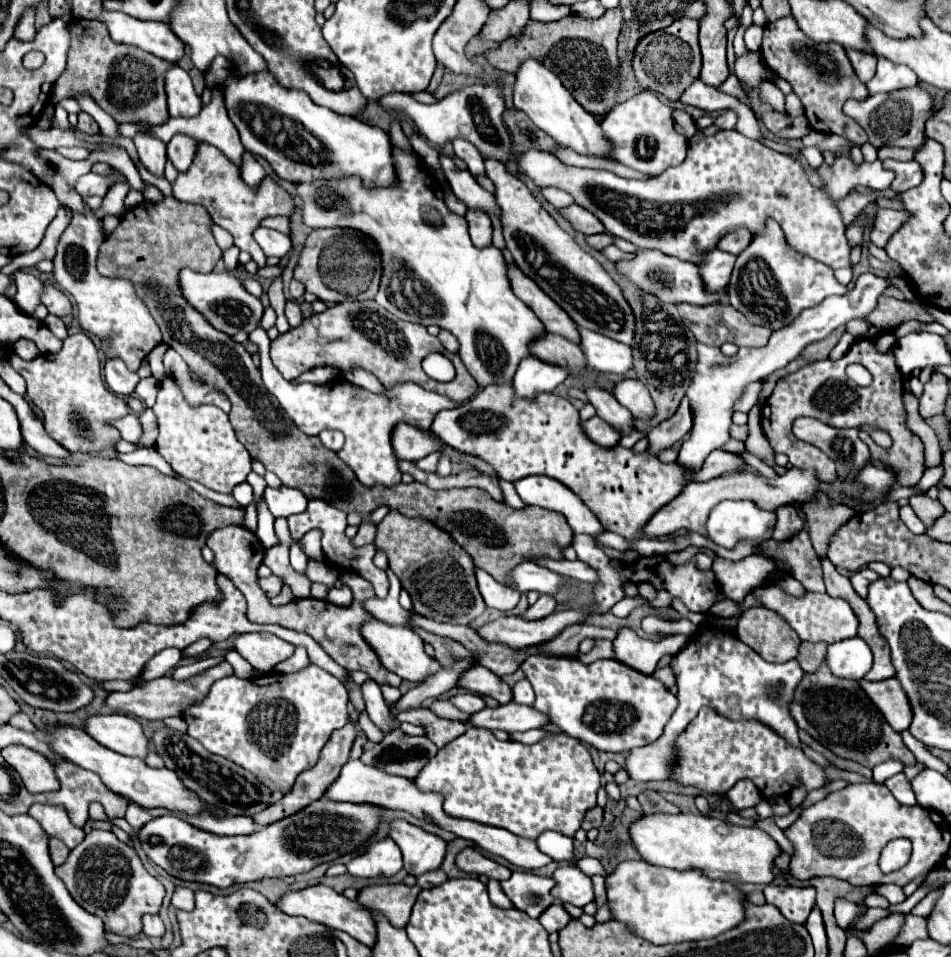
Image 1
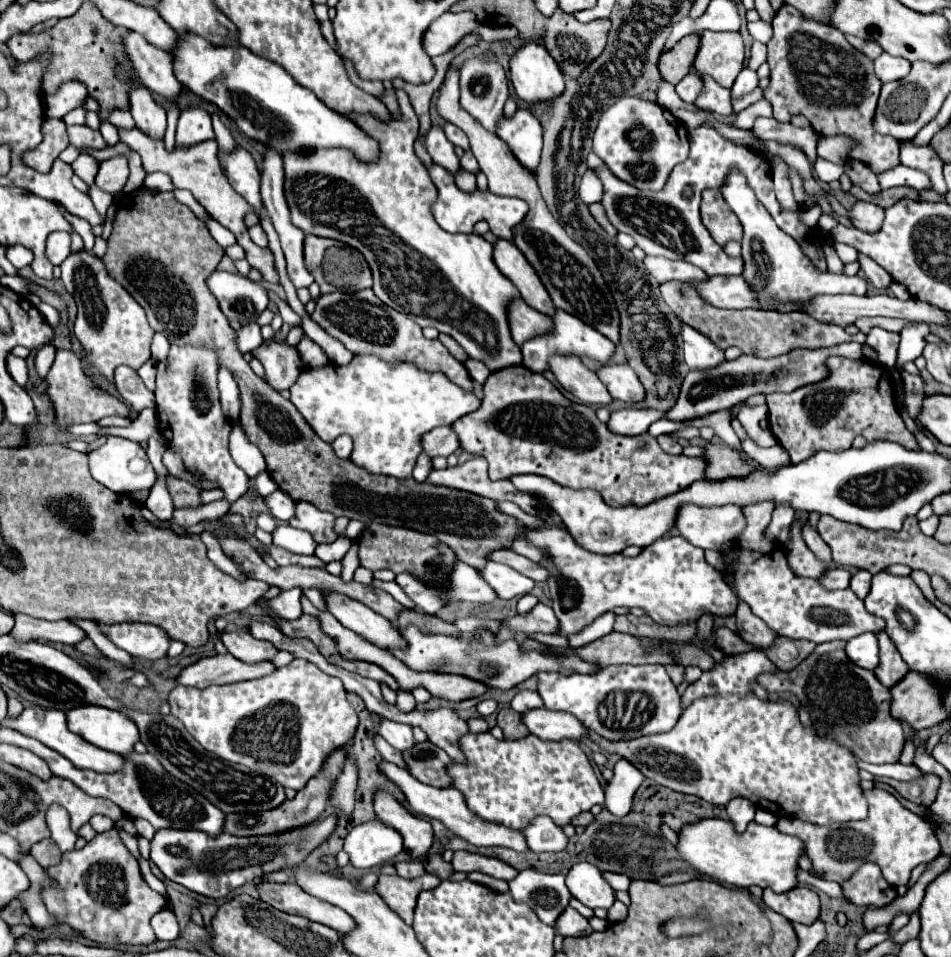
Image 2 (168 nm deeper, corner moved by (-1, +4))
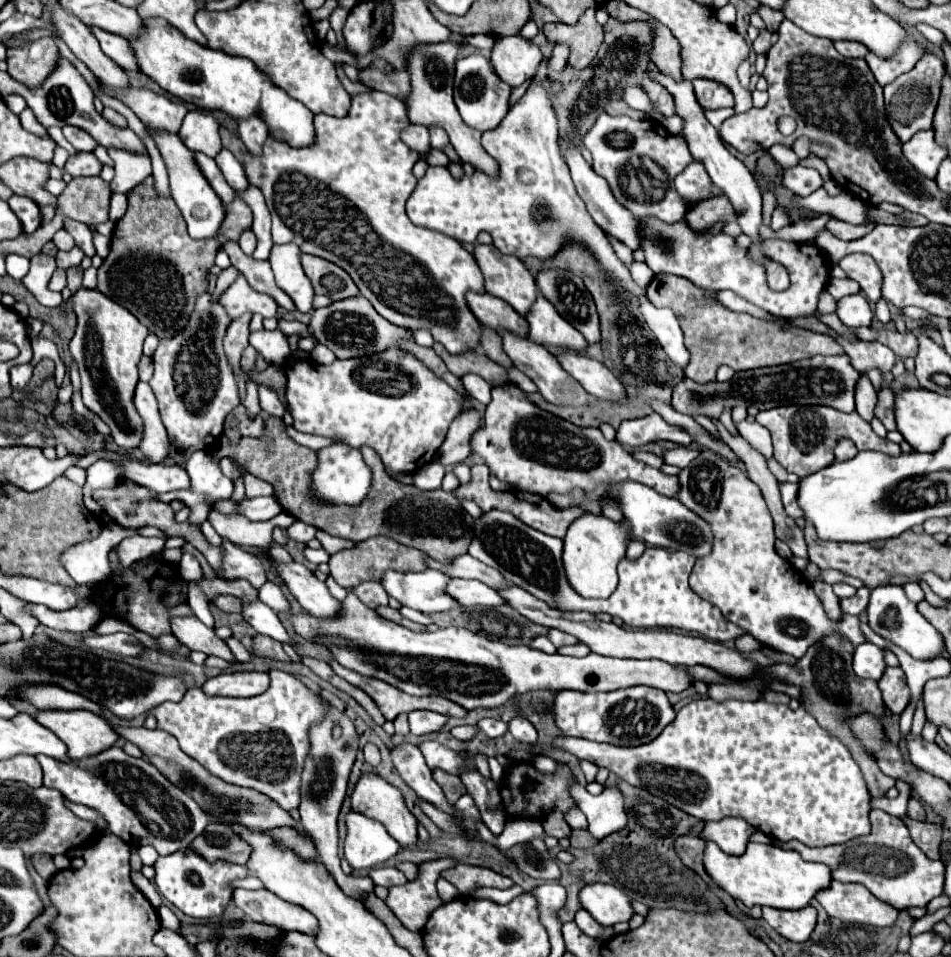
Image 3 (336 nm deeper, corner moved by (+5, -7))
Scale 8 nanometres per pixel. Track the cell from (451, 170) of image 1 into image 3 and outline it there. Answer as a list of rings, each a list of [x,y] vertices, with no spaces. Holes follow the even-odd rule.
[[[410,123],[404,131],[402,131],[402,141],[418,151],[420,155],[426,155],[428,149],[430,149],[430,135],[428,135],[428,129],[424,125],[416,125],[416,123]]]

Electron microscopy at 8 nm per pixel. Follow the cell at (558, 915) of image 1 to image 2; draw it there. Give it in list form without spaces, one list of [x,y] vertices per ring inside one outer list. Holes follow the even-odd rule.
[[[570,906],[556,918],[554,928],[562,936],[588,936],[588,934],[592,934],[592,928],[590,928],[588,920]]]

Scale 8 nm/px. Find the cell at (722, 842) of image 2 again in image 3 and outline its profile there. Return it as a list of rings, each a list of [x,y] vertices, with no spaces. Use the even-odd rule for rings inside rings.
[[[706,843],[704,867],[728,895],[740,899],[746,907],[768,905],[776,909],[804,909],[816,893],[828,889],[832,883],[832,869],[828,865],[810,863],[804,861],[798,851],[762,843],[750,843],[746,853],[738,857],[722,853],[714,843]]]

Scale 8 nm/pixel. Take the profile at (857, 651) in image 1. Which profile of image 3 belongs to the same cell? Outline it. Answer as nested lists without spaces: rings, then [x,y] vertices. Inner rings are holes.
[[[862,643],[856,647],[854,671],[858,677],[880,681],[880,677],[884,675],[884,669],[886,669],[886,661],[884,661],[884,651],[880,647],[870,643]]]

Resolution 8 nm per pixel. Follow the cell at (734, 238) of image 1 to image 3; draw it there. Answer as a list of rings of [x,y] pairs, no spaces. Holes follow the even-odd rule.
[[[724,195],[710,199],[710,201],[700,201],[694,209],[690,209],[690,213],[684,217],[684,221],[694,231],[708,229],[710,225],[714,225],[714,221],[730,221],[730,225],[726,225],[726,235],[738,237],[742,233],[740,225],[734,219],[734,207],[728,201],[728,197],[724,197]]]

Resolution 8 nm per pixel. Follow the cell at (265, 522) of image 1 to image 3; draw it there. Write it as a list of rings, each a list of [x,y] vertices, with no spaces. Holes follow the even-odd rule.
[[[306,547],[306,551],[304,551],[304,555],[306,555],[306,561],[312,565],[312,567],[316,567],[316,565],[320,565],[320,563],[326,563],[328,559],[330,559],[330,555],[324,551],[324,549],[308,549]]]

